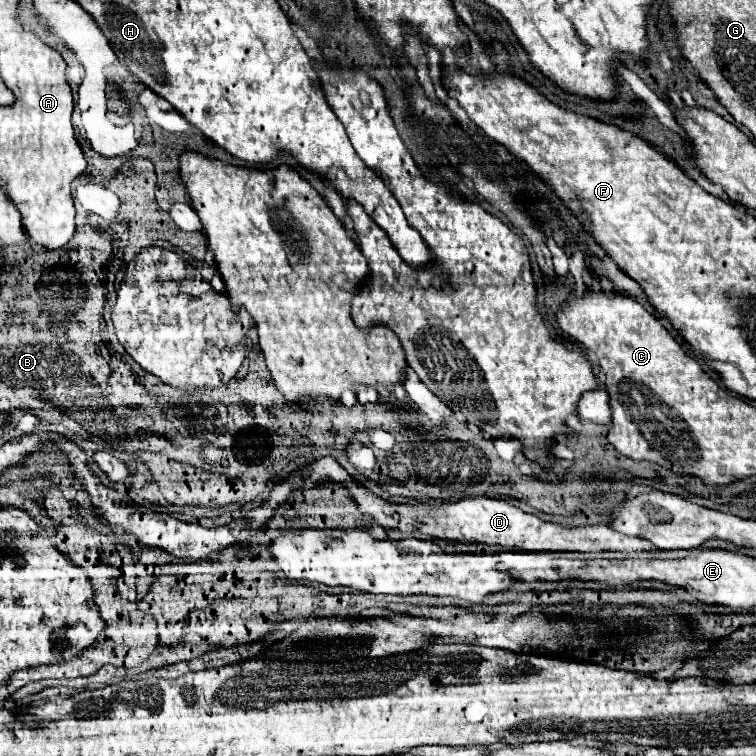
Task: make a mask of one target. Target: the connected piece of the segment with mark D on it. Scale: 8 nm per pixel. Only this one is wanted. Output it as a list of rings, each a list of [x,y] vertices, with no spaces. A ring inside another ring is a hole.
[[[338,465],[338,483],[350,491],[352,501],[358,505],[362,515],[372,517],[380,527],[386,531],[422,531],[428,533],[432,539],[448,541],[448,543],[482,543],[482,545],[500,545],[518,551],[570,551],[570,553],[584,553],[584,557],[594,559],[602,555],[628,555],[632,551],[660,551],[650,541],[642,537],[628,537],[618,531],[612,531],[606,525],[586,525],[586,527],[564,527],[556,523],[546,523],[534,515],[522,513],[512,501],[476,497],[476,499],[462,499],[458,503],[414,503],[414,505],[396,505],[376,499],[366,487],[352,481],[350,475]]]

